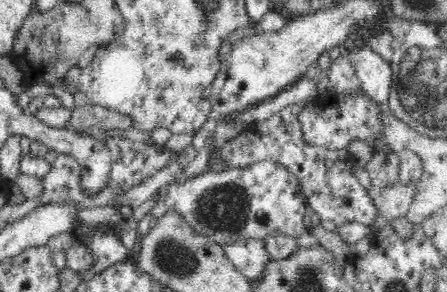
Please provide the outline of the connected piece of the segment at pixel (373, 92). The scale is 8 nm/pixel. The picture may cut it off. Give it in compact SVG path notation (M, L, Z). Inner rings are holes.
M354 47L354 52L349 48L347 57L359 75L362 89L369 101L387 107L391 88L395 84L395 71L389 61L369 47Z

